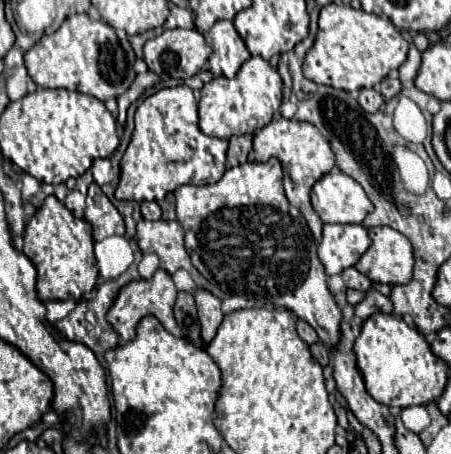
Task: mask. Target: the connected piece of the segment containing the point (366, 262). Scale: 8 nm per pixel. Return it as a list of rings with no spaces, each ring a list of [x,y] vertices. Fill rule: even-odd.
[[[377,226],[369,230],[373,240],[369,250],[359,258],[355,268],[373,282],[407,284],[413,276],[413,246],[391,226]]]

